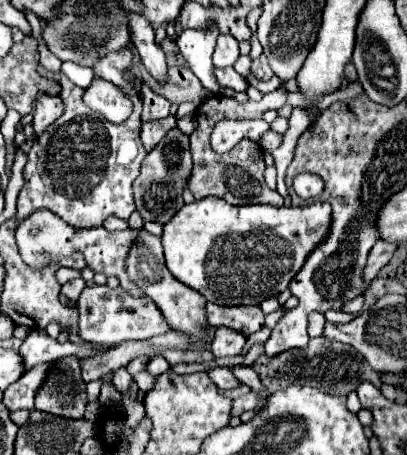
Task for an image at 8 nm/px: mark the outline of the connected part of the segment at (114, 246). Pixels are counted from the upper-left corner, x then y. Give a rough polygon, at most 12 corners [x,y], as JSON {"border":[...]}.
{"border":[[54,212],[16,228],[22,260],[46,268],[54,256],[84,254],[86,266],[118,276],[132,296],[124,258],[136,230],[72,228]]}

